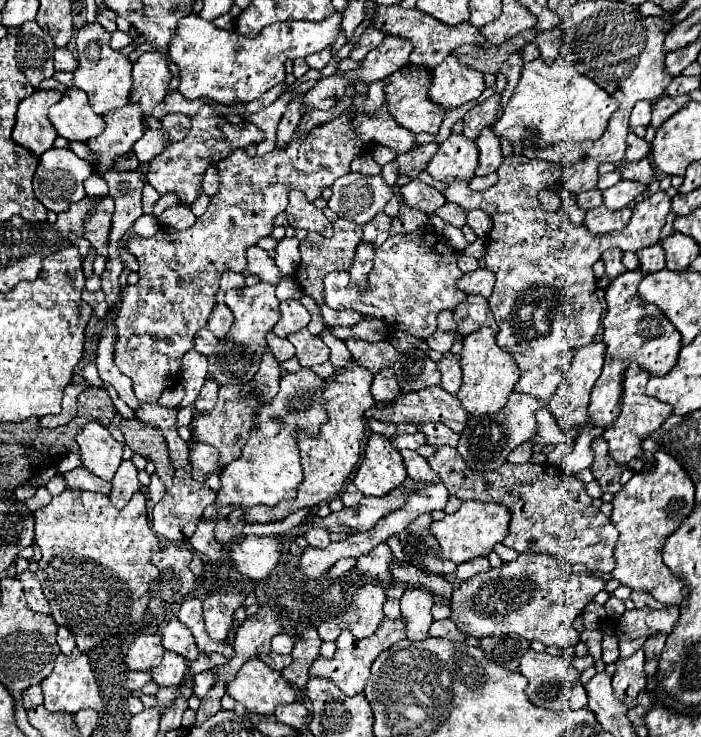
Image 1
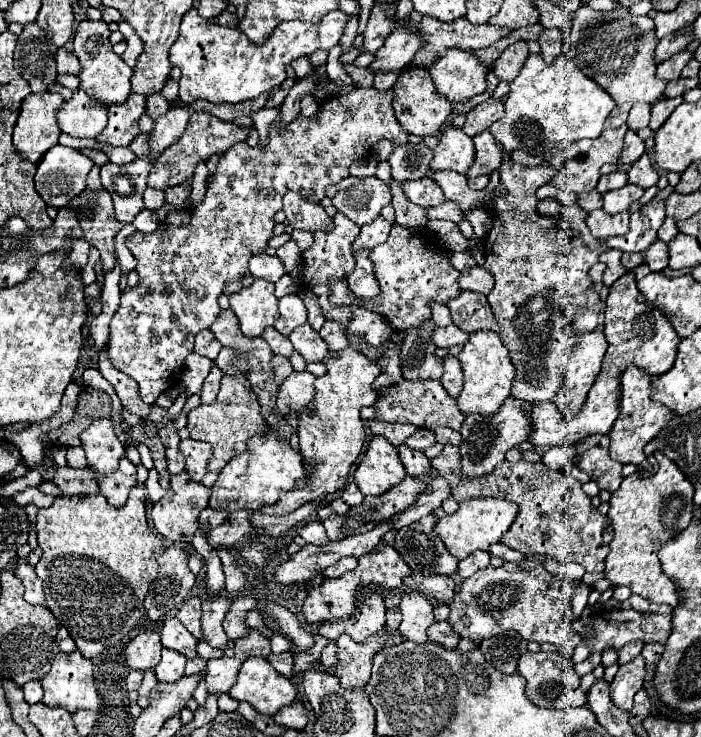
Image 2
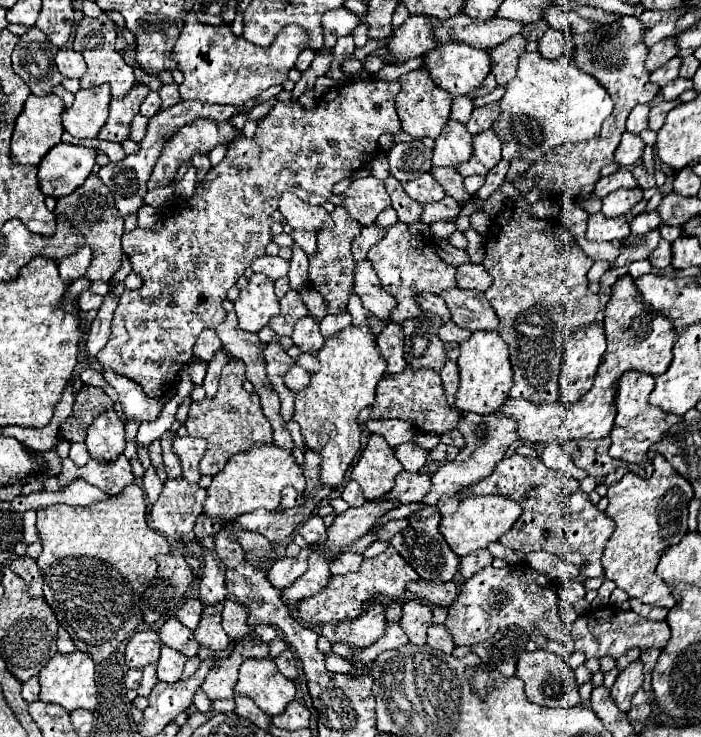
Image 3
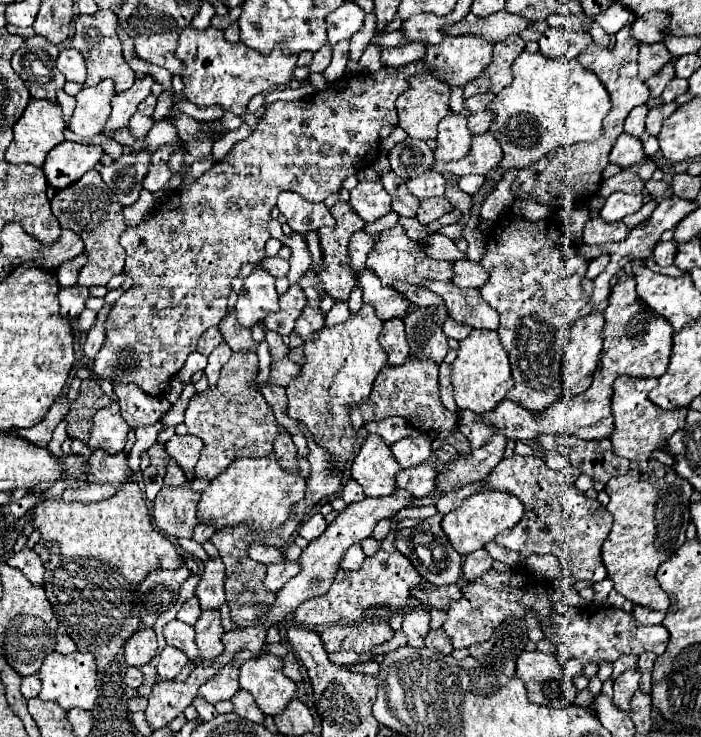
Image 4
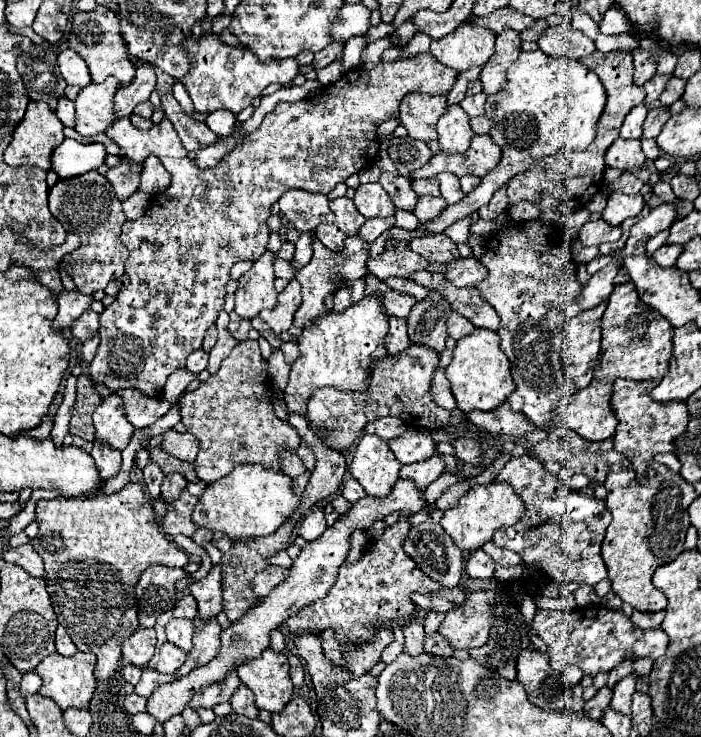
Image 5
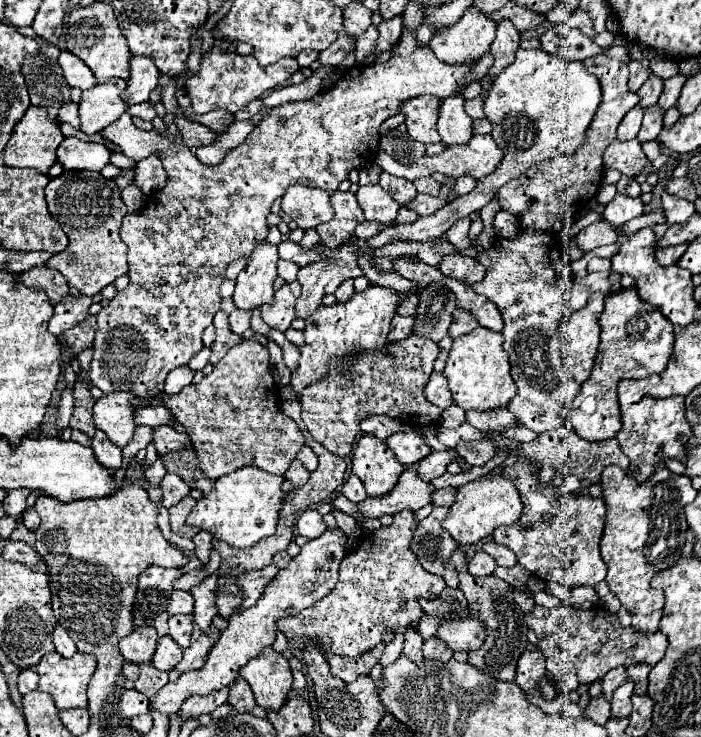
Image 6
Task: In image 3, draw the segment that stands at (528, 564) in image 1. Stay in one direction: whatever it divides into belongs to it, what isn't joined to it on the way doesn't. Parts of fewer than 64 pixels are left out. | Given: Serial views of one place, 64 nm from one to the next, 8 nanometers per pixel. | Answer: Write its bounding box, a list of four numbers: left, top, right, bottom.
[444,564,568,646]

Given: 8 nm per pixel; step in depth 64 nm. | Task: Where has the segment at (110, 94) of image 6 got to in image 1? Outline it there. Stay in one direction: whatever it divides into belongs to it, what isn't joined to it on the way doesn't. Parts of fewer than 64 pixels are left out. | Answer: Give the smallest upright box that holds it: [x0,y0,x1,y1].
[48,88,104,142]

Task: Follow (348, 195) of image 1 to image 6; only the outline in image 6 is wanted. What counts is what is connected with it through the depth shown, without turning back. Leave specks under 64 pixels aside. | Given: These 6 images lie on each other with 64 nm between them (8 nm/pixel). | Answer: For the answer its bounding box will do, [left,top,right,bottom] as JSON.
[356,184,400,224]

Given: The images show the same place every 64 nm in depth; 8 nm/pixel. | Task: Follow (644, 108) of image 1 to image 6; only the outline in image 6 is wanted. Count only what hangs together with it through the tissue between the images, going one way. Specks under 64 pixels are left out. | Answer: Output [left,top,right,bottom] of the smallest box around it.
[618,106,644,142]

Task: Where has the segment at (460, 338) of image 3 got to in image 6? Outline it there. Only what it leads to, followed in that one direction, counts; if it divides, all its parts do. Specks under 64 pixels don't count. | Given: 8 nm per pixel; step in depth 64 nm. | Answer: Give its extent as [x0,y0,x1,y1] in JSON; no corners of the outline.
[450,308,478,338]

